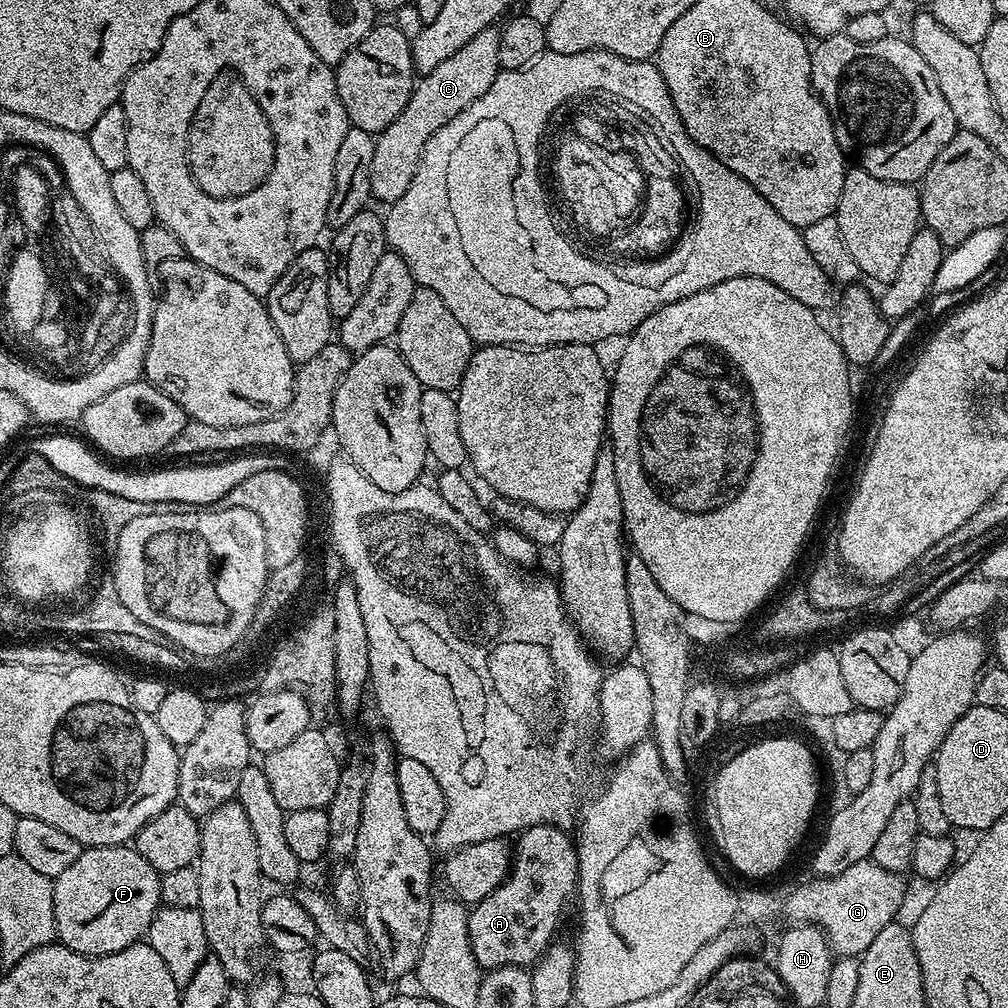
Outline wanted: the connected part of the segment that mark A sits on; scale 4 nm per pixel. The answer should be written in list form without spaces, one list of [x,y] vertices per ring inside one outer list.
[[[553,823],[535,824],[523,829],[519,833],[520,841],[514,844],[512,870],[508,877],[501,882],[498,890],[479,900],[469,911],[470,946],[481,969],[535,965],[541,954],[548,949],[548,945],[553,943],[555,936],[552,935],[564,916],[564,907],[567,906],[568,899],[577,895],[580,879],[576,845],[573,837],[568,837],[564,830]]]

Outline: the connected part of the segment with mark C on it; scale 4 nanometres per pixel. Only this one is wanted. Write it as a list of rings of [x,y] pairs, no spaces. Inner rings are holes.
[[[493,26],[482,30],[482,34],[474,34],[458,54],[450,54],[446,62],[441,62],[435,70],[423,73],[417,79],[416,86],[410,94],[410,102],[390,126],[386,126],[376,136],[374,162],[370,162],[370,186],[372,196],[380,199],[384,206],[391,206],[402,194],[406,194],[414,174],[418,170],[418,162],[422,158],[422,150],[426,150],[426,142],[446,122],[453,120],[466,106],[478,102],[482,94],[494,86],[494,78],[501,72],[498,46],[500,45],[500,28]]]

